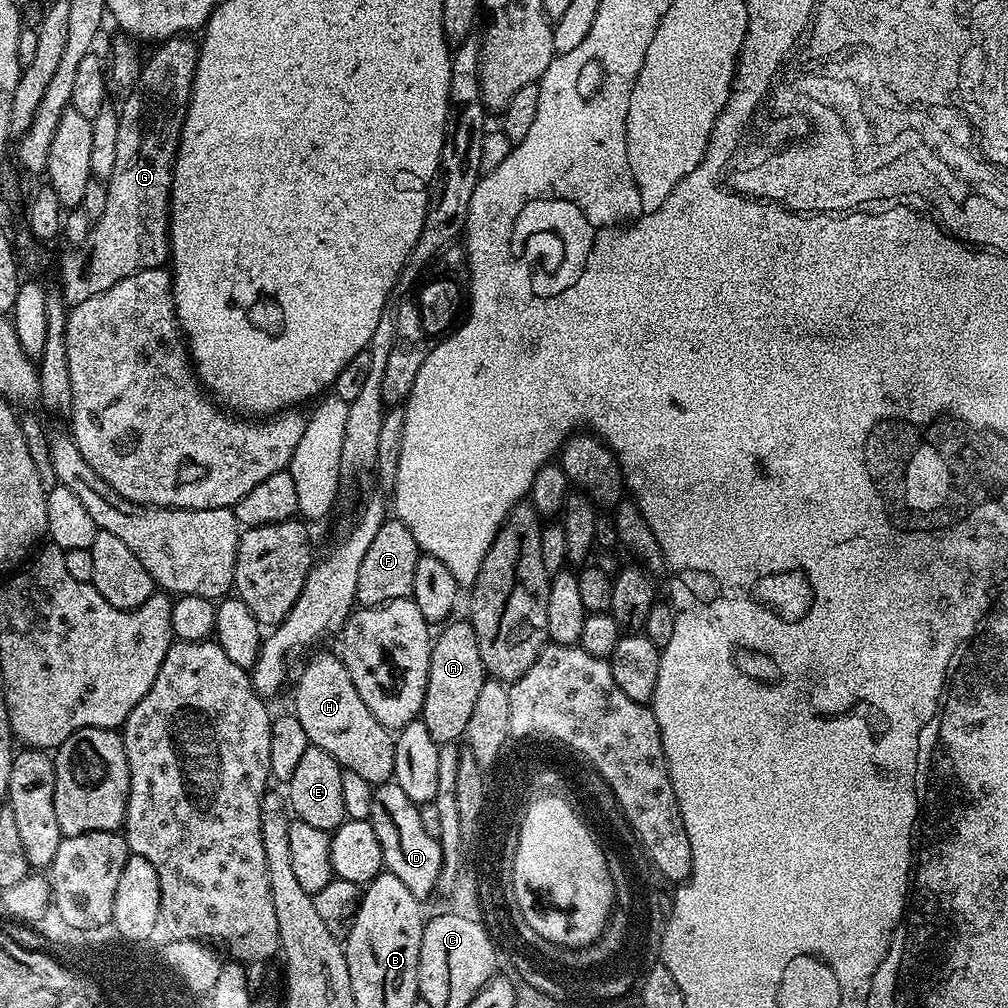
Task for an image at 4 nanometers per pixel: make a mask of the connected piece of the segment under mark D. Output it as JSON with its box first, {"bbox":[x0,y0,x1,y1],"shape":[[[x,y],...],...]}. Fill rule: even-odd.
{"bbox":[369,780,442,901],"shape":[[[391,780],[375,787],[369,820],[382,846],[387,871],[401,879],[417,900],[425,901],[439,885],[442,850],[439,839],[423,829],[419,805],[410,801],[396,781]]]}

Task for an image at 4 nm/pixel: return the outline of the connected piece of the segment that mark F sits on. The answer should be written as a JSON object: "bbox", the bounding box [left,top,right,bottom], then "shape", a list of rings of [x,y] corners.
{"bbox":[356,518,421,608],"shape":[[[399,518],[385,519],[382,530],[370,542],[366,554],[362,557],[362,566],[358,570],[358,590],[356,603],[362,608],[377,608],[391,600],[403,600],[411,597],[414,586],[414,570],[421,555],[414,534]]]}

